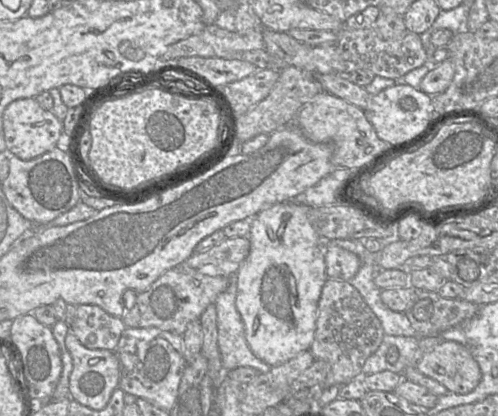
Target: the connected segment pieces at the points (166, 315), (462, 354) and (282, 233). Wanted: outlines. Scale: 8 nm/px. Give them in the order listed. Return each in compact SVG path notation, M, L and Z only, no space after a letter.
M184 262L165 272L144 292L126 290L123 294L126 312L121 319L126 328L155 327L182 336L188 324L199 320L205 309L227 289L229 281L230 277L204 274Z
M444 340L426 353L417 370L455 394L470 393L481 380L479 365L468 348L452 340Z
M287 201L277 203L271 208L261 211L259 214L255 215L248 236L251 244L250 252L235 274L235 282L237 285L236 309L242 321L245 341L253 354L271 367L281 365L297 356L299 353L310 350L310 347L314 340L318 302L322 293L322 288L326 283L328 277L326 274L326 262L323 252L323 240L320 238L309 221L310 208L316 207L308 207L305 205L297 204L293 201Z

